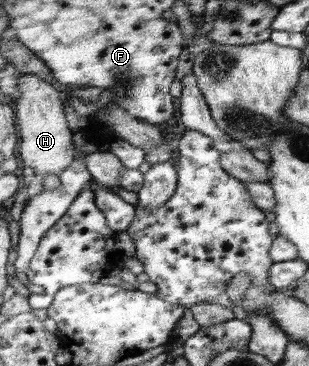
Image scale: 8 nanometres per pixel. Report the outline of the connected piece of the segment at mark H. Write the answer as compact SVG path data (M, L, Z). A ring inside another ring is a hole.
M24 74L18 78L16 110L18 113L18 130L21 135L21 158L26 167L34 170L34 177L28 184L28 197L44 191L43 180L49 174L59 175L73 165L78 150L73 146L73 133L66 123L62 102L64 94L52 87L50 83L32 75Z

